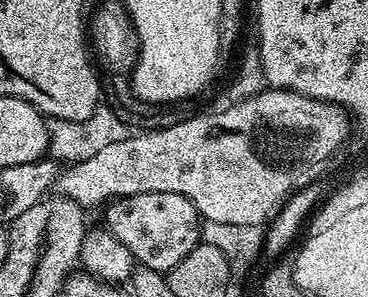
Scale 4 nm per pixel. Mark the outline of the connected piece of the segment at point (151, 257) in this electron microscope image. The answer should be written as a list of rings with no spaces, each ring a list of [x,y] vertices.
[[[153,192],[119,196],[105,205],[105,227],[133,254],[139,265],[168,274],[200,243],[203,221],[196,206],[184,194]]]

